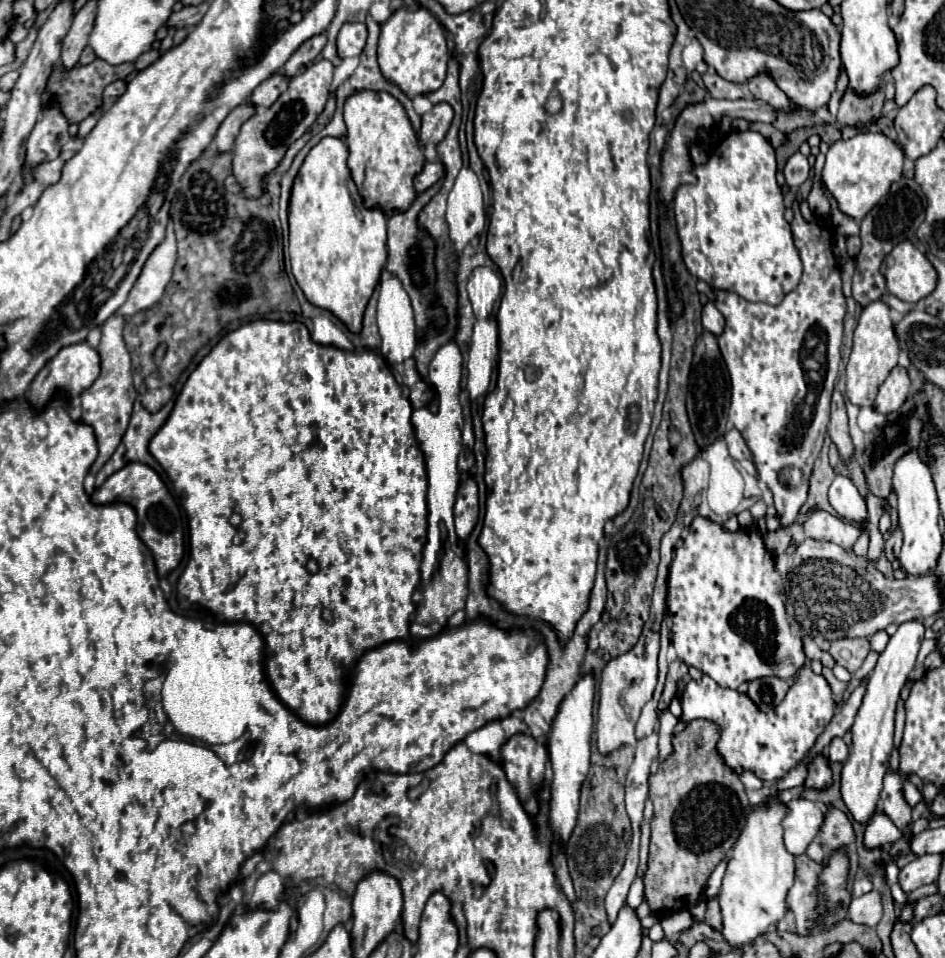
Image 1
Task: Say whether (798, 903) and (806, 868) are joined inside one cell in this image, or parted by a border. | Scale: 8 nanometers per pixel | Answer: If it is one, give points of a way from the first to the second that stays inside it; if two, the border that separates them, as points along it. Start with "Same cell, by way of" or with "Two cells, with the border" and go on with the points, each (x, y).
Same cell, by way of (796, 901), (804, 890)

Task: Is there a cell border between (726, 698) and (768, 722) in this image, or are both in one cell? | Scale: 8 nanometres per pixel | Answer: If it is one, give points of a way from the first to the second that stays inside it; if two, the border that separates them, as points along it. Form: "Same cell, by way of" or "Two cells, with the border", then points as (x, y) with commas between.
Same cell, by way of (741, 710), (748, 715), (755, 728)

